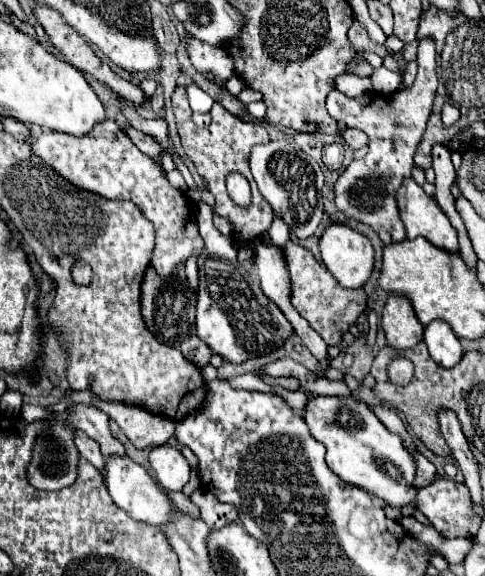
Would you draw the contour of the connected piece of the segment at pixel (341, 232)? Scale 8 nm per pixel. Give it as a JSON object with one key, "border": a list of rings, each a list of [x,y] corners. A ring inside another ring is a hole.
{"border":[[[328,225],[320,237],[320,259],[344,289],[360,289],[374,271],[374,249],[368,237],[348,225]]]}

